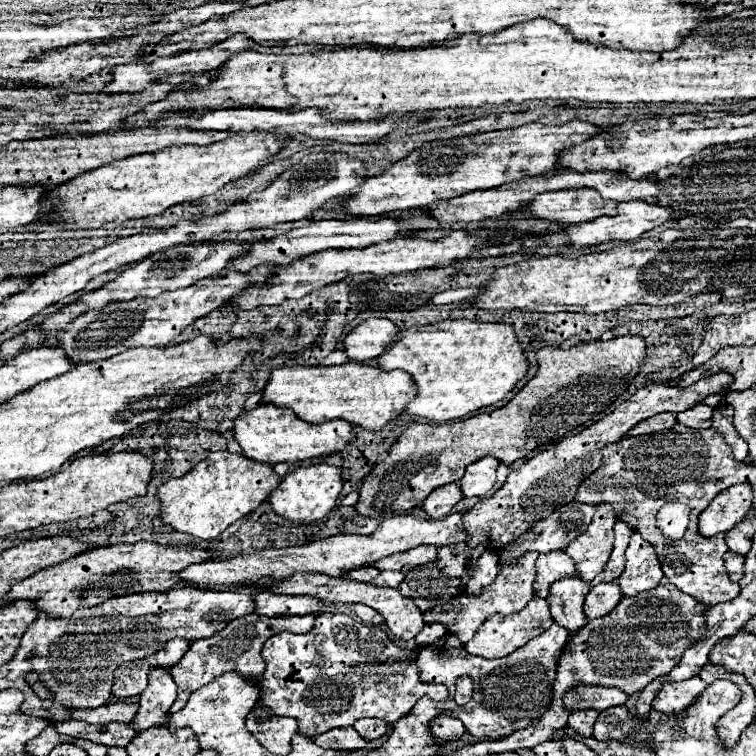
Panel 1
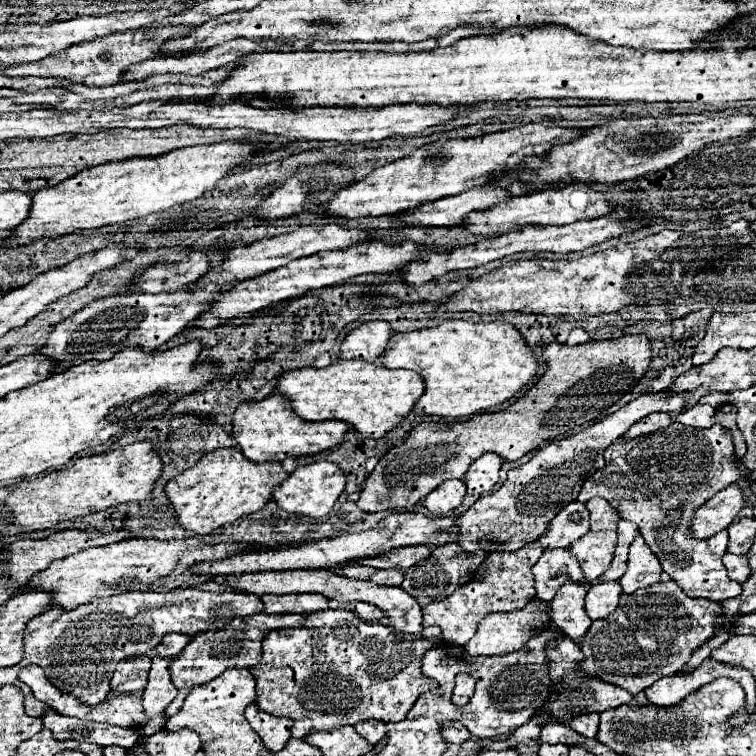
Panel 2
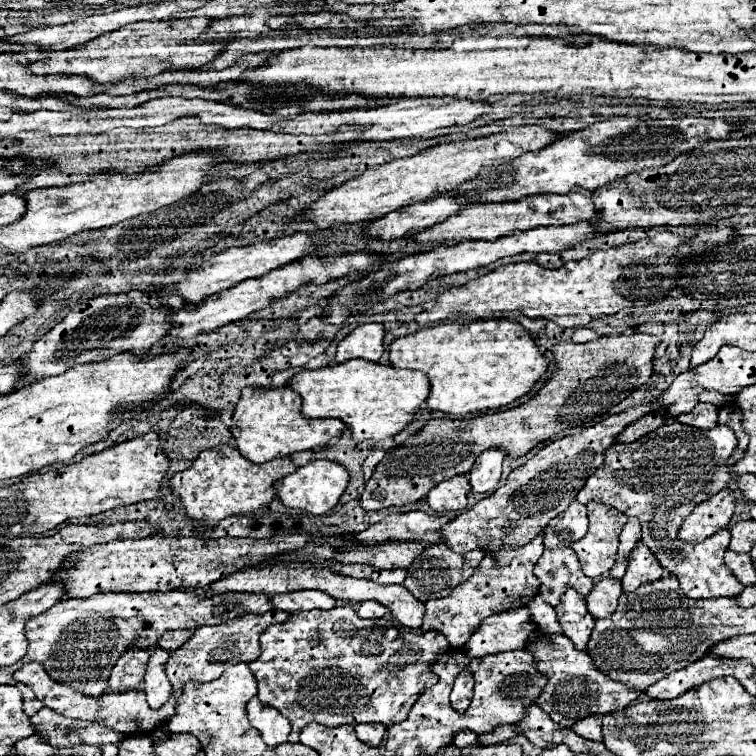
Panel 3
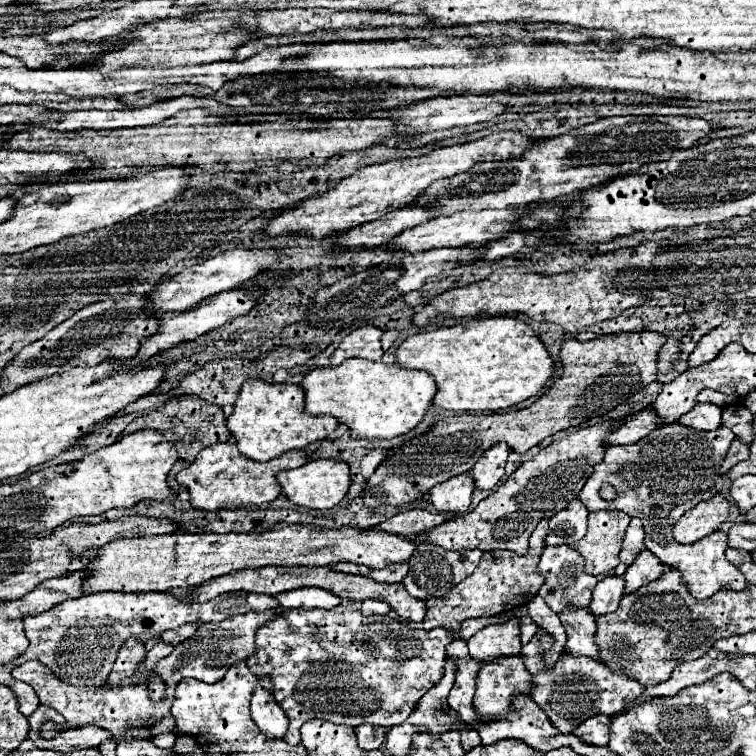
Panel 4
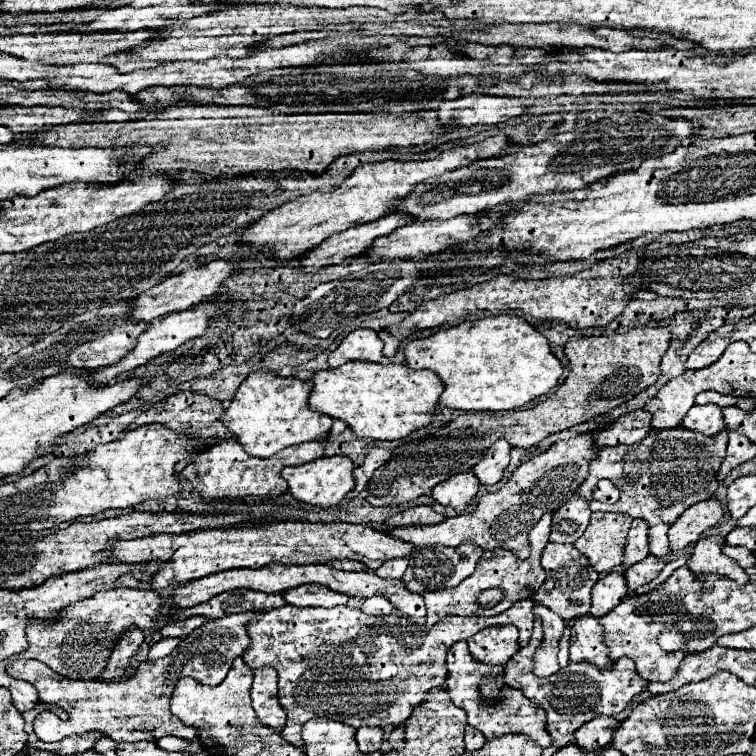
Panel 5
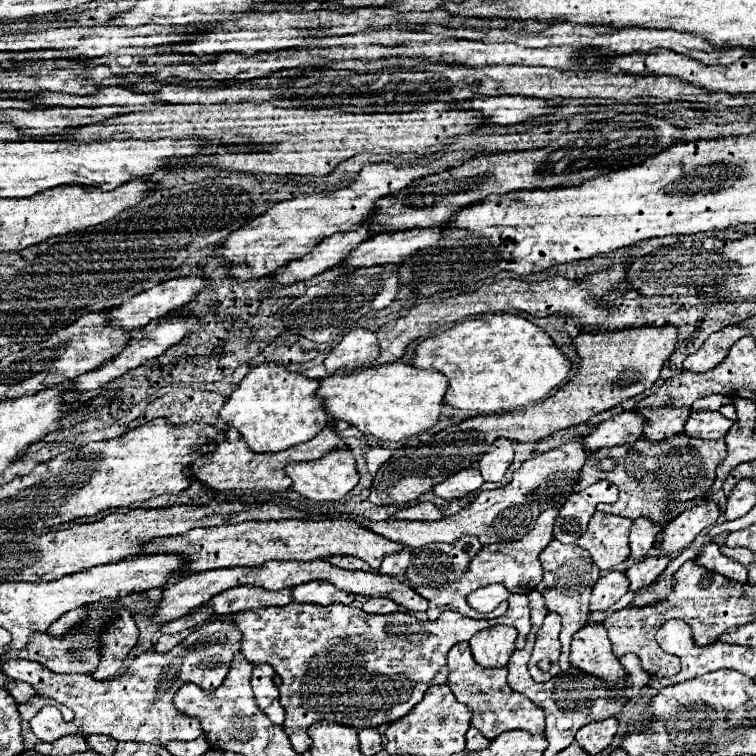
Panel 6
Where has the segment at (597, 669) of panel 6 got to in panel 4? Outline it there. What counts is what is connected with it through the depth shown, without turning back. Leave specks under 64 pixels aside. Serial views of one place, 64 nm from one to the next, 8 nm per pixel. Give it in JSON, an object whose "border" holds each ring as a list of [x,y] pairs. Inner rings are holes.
{"border":[[[570,608],[560,614],[560,620],[566,628],[568,642],[566,650],[572,656],[590,656],[598,660],[598,648],[594,642],[596,634],[596,618],[588,608]]]}

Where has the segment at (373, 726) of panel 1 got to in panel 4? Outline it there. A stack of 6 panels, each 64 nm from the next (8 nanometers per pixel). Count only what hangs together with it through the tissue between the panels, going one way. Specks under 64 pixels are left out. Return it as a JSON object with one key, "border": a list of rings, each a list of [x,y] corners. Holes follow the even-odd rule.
{"border":[[[356,726],[356,736],[358,736],[358,746],[362,750],[376,750],[376,748],[382,748],[384,744],[384,728],[380,726]]]}

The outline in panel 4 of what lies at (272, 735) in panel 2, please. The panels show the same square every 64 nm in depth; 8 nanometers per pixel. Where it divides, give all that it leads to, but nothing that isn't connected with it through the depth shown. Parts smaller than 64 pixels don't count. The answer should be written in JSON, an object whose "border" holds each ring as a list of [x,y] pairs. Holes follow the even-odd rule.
{"border":[[[258,680],[252,692],[252,720],[270,738],[282,738],[288,730],[288,718],[284,710],[272,700],[272,684],[268,680]]]}

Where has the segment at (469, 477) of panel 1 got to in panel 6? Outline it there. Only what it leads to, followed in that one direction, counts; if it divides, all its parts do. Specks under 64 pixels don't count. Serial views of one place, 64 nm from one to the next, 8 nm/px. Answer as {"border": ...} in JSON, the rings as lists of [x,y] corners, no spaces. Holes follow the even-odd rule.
{"border":[[[498,438],[490,450],[480,458],[478,462],[478,470],[484,476],[486,482],[500,482],[504,472],[510,466],[510,460],[514,458],[514,448],[512,448],[512,440],[508,438]]]}

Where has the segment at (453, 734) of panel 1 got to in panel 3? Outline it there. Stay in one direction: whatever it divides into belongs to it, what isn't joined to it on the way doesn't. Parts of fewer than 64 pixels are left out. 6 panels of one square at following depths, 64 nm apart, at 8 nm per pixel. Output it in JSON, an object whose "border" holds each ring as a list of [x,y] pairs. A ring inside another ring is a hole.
{"border":[[[464,730],[464,732],[458,732],[458,734],[454,736],[454,744],[456,744],[458,748],[474,746],[476,742],[478,742],[478,736],[476,736],[474,732],[468,732],[468,730]]]}

